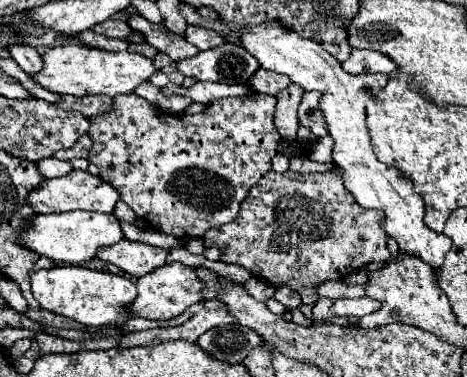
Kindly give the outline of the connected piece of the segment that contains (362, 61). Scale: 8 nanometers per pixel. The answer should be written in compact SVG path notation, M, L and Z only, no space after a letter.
M353 51L351 57L343 63L343 69L347 69L347 73L355 73L355 75L365 75L365 73L395 73L395 63L387 61L387 57L383 57L383 53L375 53L375 51Z

